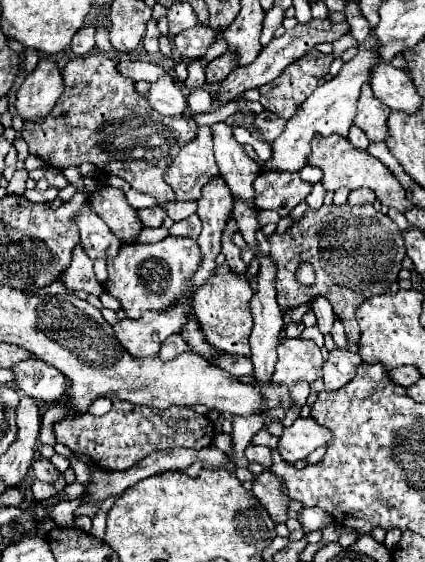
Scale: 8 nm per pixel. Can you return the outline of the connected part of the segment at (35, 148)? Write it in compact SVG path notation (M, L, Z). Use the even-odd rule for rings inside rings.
M89 53L85 57L77 57L75 61L67 63L63 69L63 83L65 91L59 97L55 109L51 109L49 117L45 117L43 123L31 123L25 121L21 137L29 145L29 153L41 157L45 163L49 163L55 169L67 169L67 167L79 167L81 163L93 163L97 169L101 169L107 175L117 175L125 179L133 189L169 199L173 201L173 189L165 185L163 173L169 169L169 161L177 157L179 143L187 145L197 137L197 125L189 115L181 117L161 117L155 113L155 109L149 109L147 97L139 95L133 87L133 81L123 77L117 71L117 63L109 59L103 53Z

